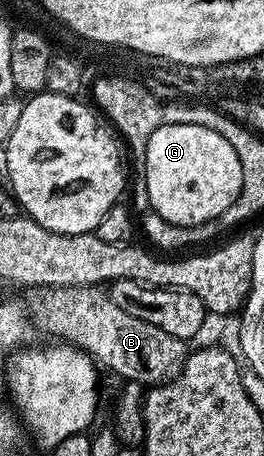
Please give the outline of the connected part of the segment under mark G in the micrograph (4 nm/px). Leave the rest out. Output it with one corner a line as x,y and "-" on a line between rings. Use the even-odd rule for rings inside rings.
170,122
168,126
157,128
146,142
146,160
143,165
143,188
150,209
174,226
205,226
214,223
214,218
223,218
234,202
239,201
243,187
243,169
237,152
225,136
196,122

